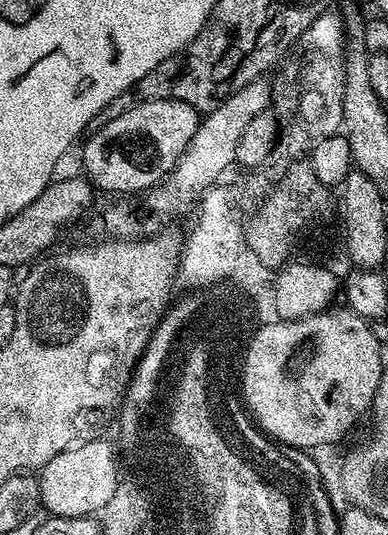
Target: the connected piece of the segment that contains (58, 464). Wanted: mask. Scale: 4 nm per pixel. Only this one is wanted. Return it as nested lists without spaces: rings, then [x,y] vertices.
[[[97,438],[95,440],[87,440],[83,441],[82,443],[76,445],[73,448],[68,448],[66,451],[63,451],[62,454],[56,455],[54,458],[50,460],[47,464],[44,465],[44,467],[41,469],[41,472],[39,473],[38,479],[40,481],[40,500],[41,505],[43,506],[43,509],[46,510],[46,512],[49,515],[54,516],[60,516],[60,517],[82,517],[82,516],[89,516],[89,515],[95,515],[96,513],[99,513],[102,509],[104,509],[104,506],[106,502],[110,500],[110,497],[112,497],[112,494],[114,494],[114,490],[116,489],[116,485],[118,485],[119,479],[120,479],[120,472],[119,469],[116,470],[116,458],[118,462],[118,456],[115,456],[111,446],[103,441],[102,438]]]

